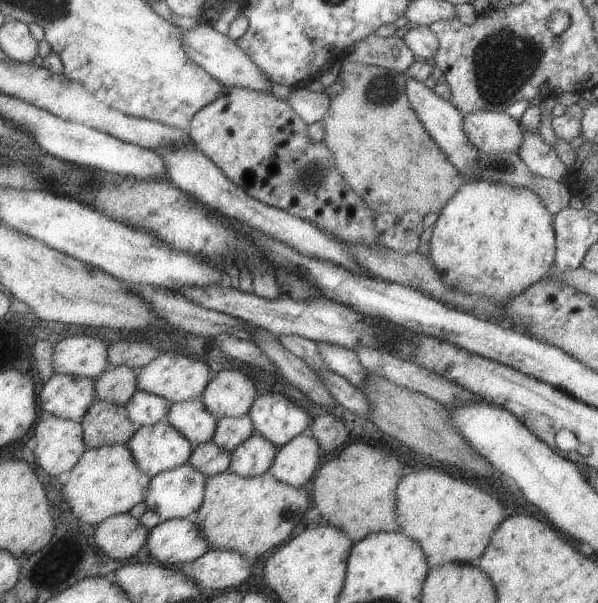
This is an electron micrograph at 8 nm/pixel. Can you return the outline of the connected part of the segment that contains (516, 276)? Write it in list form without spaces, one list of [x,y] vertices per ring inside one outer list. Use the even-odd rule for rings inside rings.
[[[484,178],[474,180],[473,182],[466,182],[441,209],[440,216],[433,225],[432,237],[429,241],[430,250],[427,256],[434,264],[435,269],[439,272],[446,285],[473,296],[479,295],[491,300],[499,298],[502,302],[506,302],[510,298],[522,293],[534,282],[548,276],[551,267],[555,265],[556,242],[553,217],[554,216],[548,211],[548,208],[544,207],[542,199],[540,199],[536,193],[530,191],[530,189],[520,186],[511,186],[504,182],[493,182],[491,179],[486,180]]]

